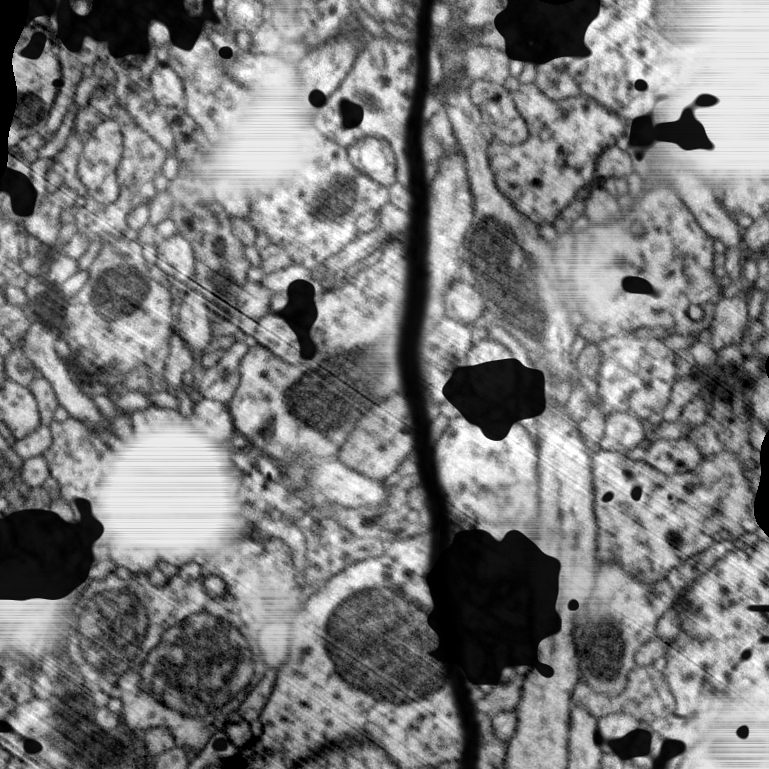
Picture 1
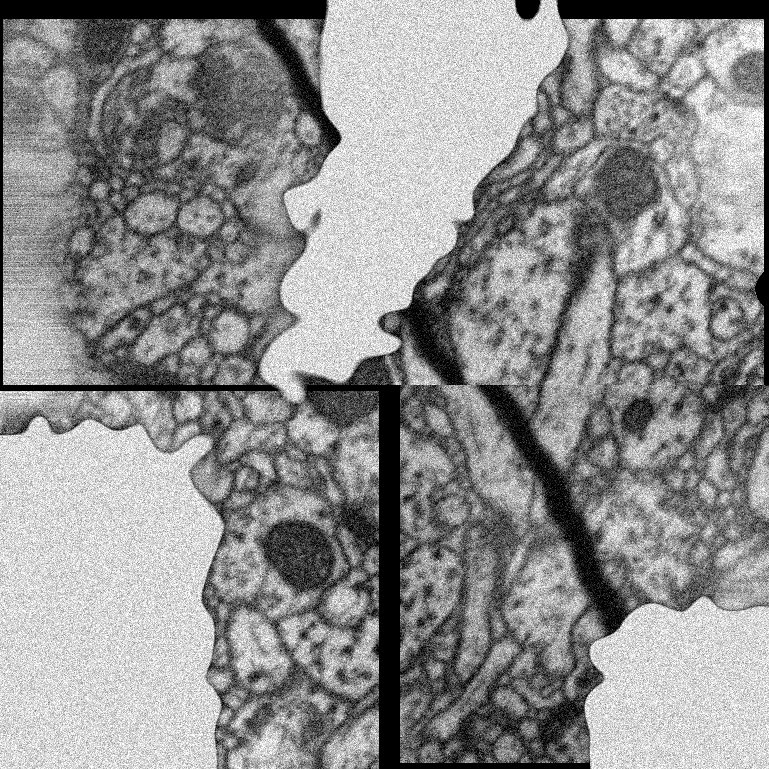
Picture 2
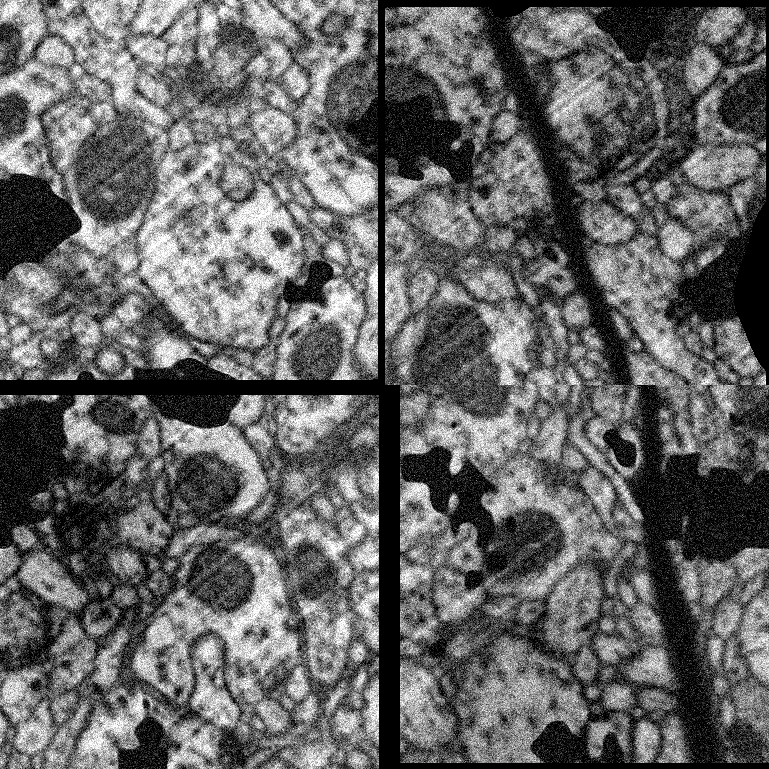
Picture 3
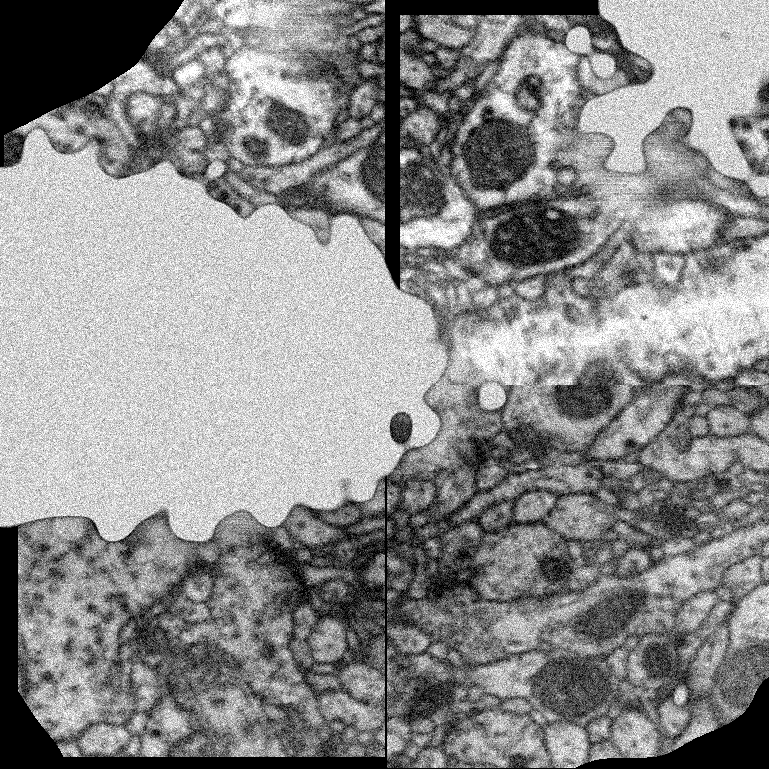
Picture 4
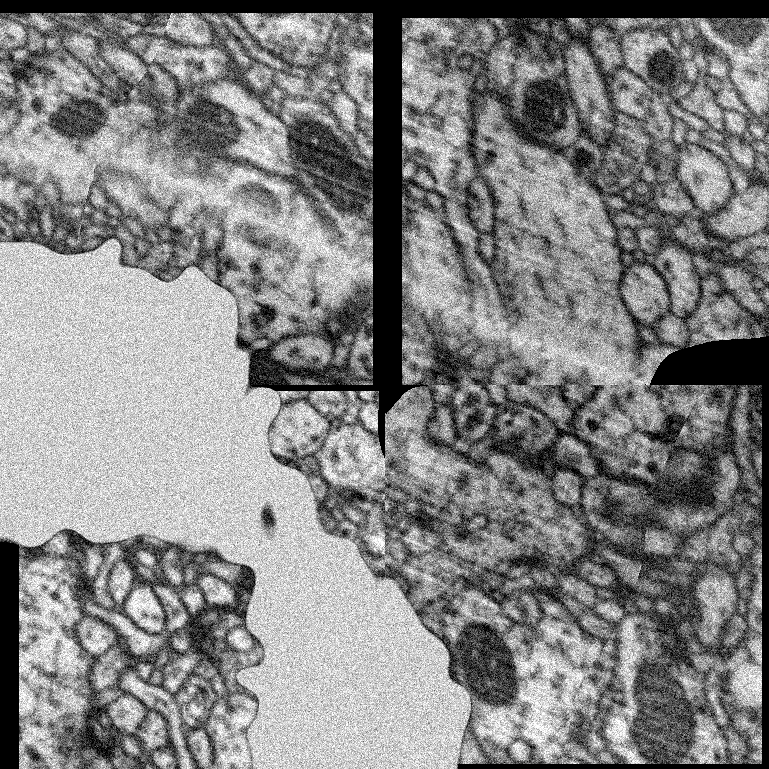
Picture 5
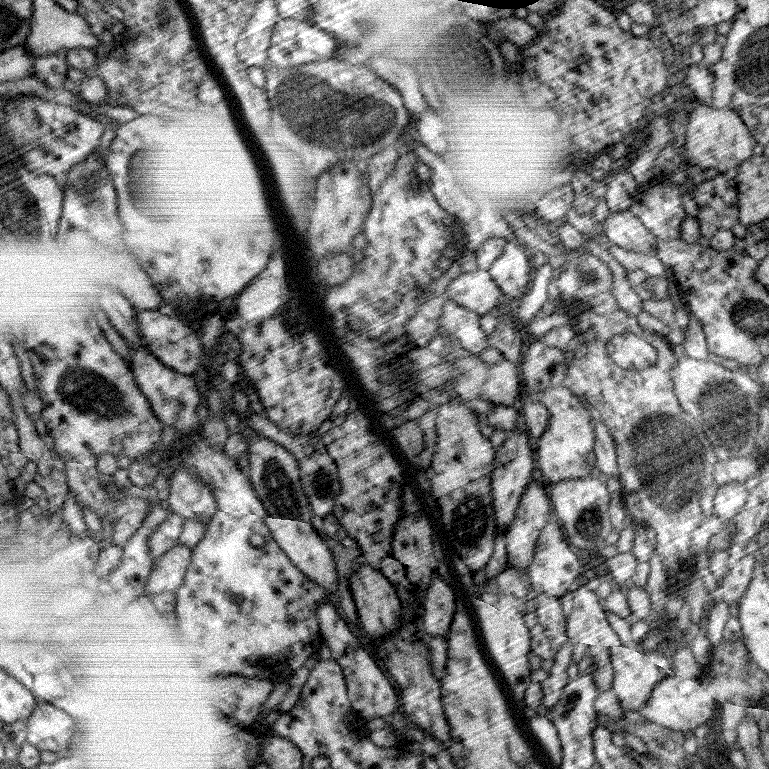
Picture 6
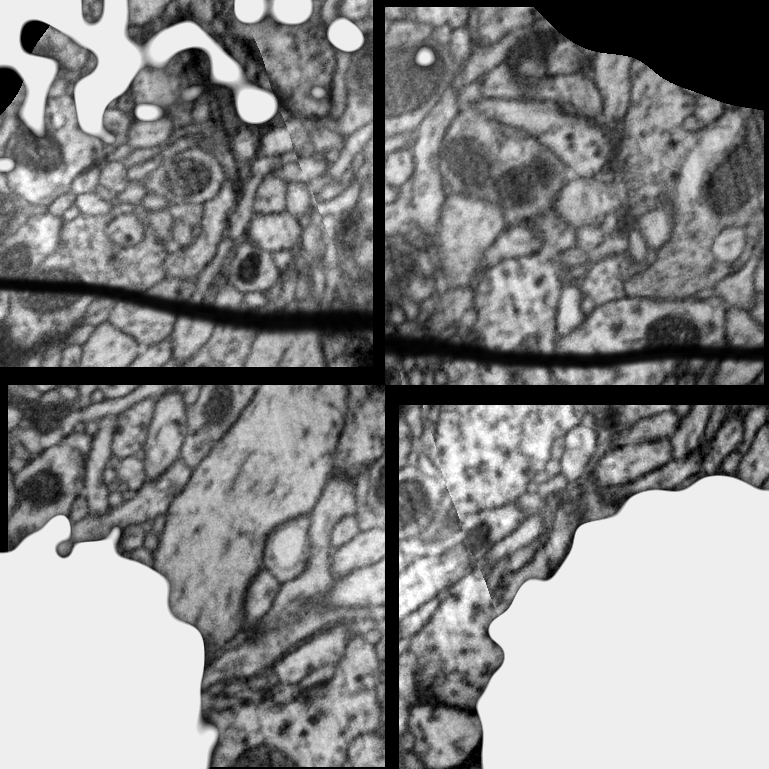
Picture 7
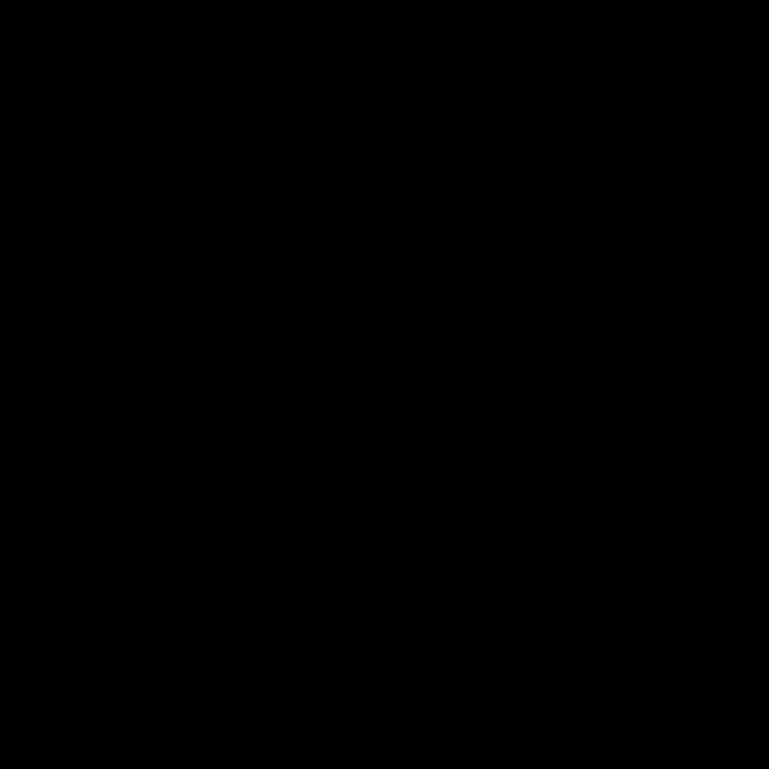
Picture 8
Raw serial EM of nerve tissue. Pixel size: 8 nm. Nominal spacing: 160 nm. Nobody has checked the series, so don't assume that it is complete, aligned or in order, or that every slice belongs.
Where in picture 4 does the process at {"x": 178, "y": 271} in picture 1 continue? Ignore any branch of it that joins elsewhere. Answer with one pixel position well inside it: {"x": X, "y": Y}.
{"x": 578, "y": 516}

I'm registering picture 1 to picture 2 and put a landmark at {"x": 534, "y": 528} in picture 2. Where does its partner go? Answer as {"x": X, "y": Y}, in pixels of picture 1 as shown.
{"x": 483, "y": 231}

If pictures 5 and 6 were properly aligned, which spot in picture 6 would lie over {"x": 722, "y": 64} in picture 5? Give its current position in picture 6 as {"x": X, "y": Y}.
{"x": 647, "y": 536}

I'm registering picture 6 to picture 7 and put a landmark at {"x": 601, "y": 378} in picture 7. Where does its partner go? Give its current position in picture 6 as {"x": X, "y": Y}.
{"x": 191, "y": 271}

